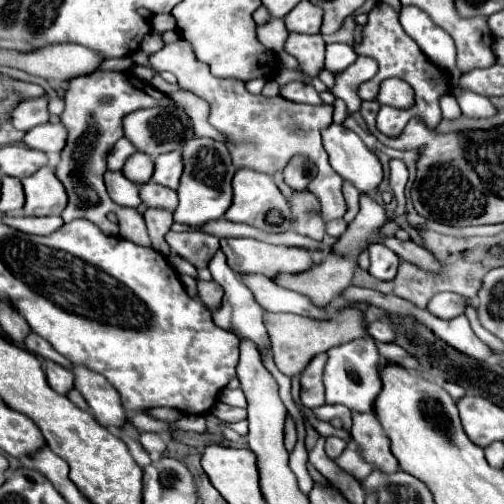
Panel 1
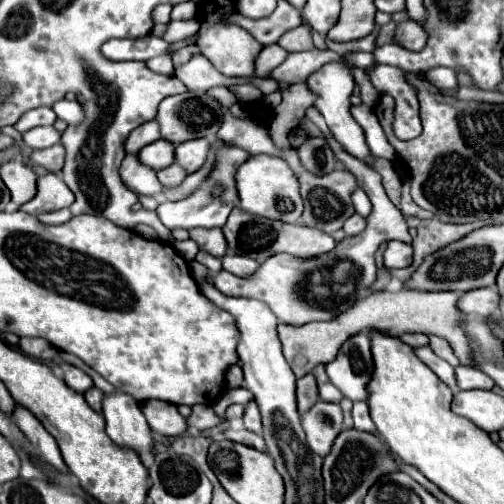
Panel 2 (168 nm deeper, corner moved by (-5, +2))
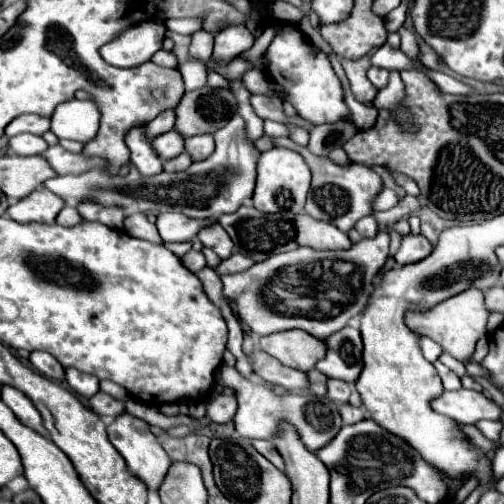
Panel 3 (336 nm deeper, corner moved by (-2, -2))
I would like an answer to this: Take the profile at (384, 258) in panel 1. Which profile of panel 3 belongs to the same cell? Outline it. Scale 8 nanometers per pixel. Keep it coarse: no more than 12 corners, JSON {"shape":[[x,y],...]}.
{"shape":[[405,235],[395,255],[397,265],[425,259],[431,245],[421,235]]}

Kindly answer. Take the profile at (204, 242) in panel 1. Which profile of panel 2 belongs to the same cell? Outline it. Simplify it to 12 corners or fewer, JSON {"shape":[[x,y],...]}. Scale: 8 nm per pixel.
{"shape":[[192,229],[200,249],[224,257],[228,243],[222,229]]}

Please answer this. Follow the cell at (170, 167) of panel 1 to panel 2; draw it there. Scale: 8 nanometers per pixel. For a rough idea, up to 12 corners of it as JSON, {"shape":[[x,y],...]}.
{"shape":[[192,139],[176,147],[176,163],[188,173],[204,165],[208,139]]}

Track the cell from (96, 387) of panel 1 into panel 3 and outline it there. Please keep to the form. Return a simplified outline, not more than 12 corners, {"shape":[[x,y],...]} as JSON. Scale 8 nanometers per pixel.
{"shape":[[139,417],[107,427],[129,471],[157,489],[171,459]]}

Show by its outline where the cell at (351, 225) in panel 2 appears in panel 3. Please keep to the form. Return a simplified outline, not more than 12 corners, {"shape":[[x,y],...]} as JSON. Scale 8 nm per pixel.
{"shape":[[373,215],[359,219],[355,229],[361,237],[373,237],[379,225]]}

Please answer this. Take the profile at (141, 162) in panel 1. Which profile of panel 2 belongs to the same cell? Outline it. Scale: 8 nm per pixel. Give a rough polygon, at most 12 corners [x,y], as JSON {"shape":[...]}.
{"shape":[[158,139],[138,153],[152,169],[174,163],[174,143]]}

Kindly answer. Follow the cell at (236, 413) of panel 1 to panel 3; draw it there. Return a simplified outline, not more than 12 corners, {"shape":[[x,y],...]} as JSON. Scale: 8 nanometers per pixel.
{"shape":[[215,391],[209,395],[207,417],[229,423],[237,411],[237,399]]}

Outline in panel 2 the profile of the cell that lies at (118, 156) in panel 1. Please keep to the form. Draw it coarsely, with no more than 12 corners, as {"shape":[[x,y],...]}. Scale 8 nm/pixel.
{"shape":[[156,121],[132,131],[126,141],[128,153],[138,153],[144,145],[160,139]]}

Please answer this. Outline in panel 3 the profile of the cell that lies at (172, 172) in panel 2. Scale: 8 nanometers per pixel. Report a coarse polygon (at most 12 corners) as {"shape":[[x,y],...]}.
{"shape":[[189,155],[165,161],[163,169],[167,173],[187,171],[191,165]]}

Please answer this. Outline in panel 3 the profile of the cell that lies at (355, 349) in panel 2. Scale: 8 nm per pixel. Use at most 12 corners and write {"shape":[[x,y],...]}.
{"shape":[[357,327],[325,339],[327,355],[315,369],[355,383],[363,369]]}

